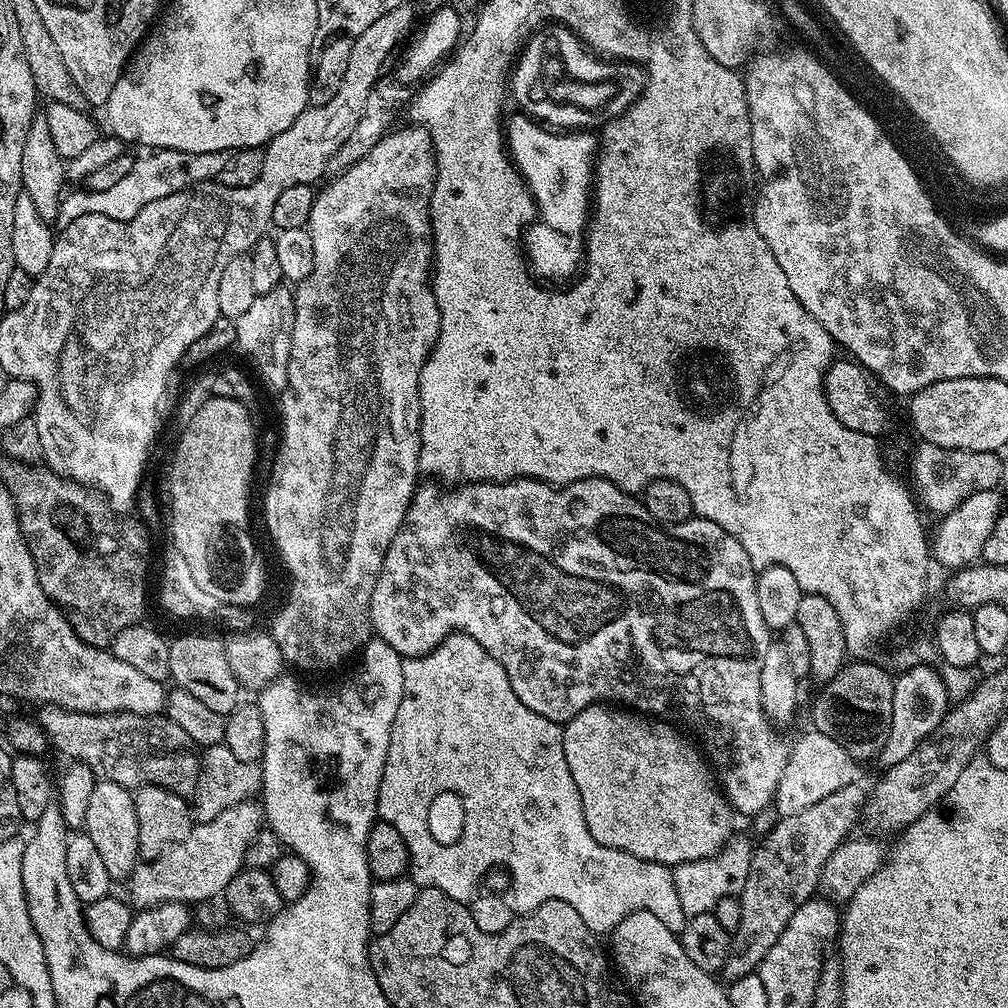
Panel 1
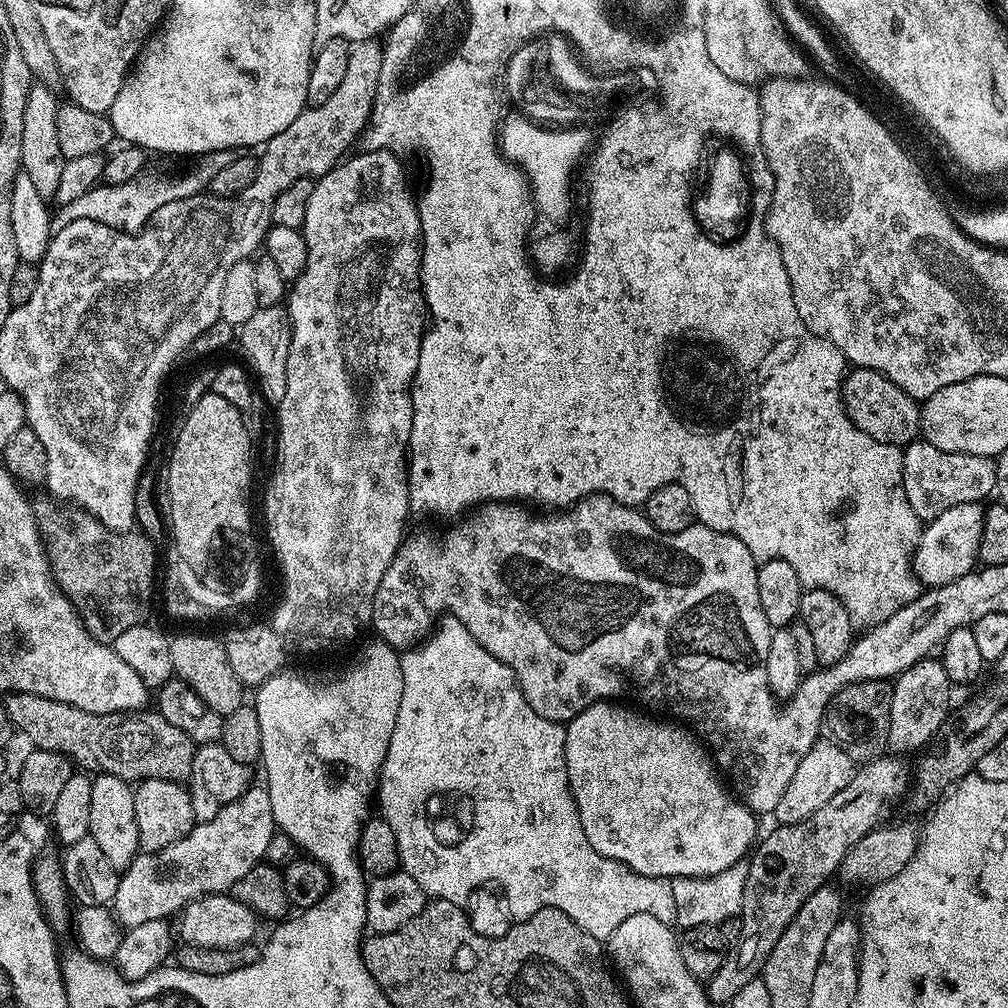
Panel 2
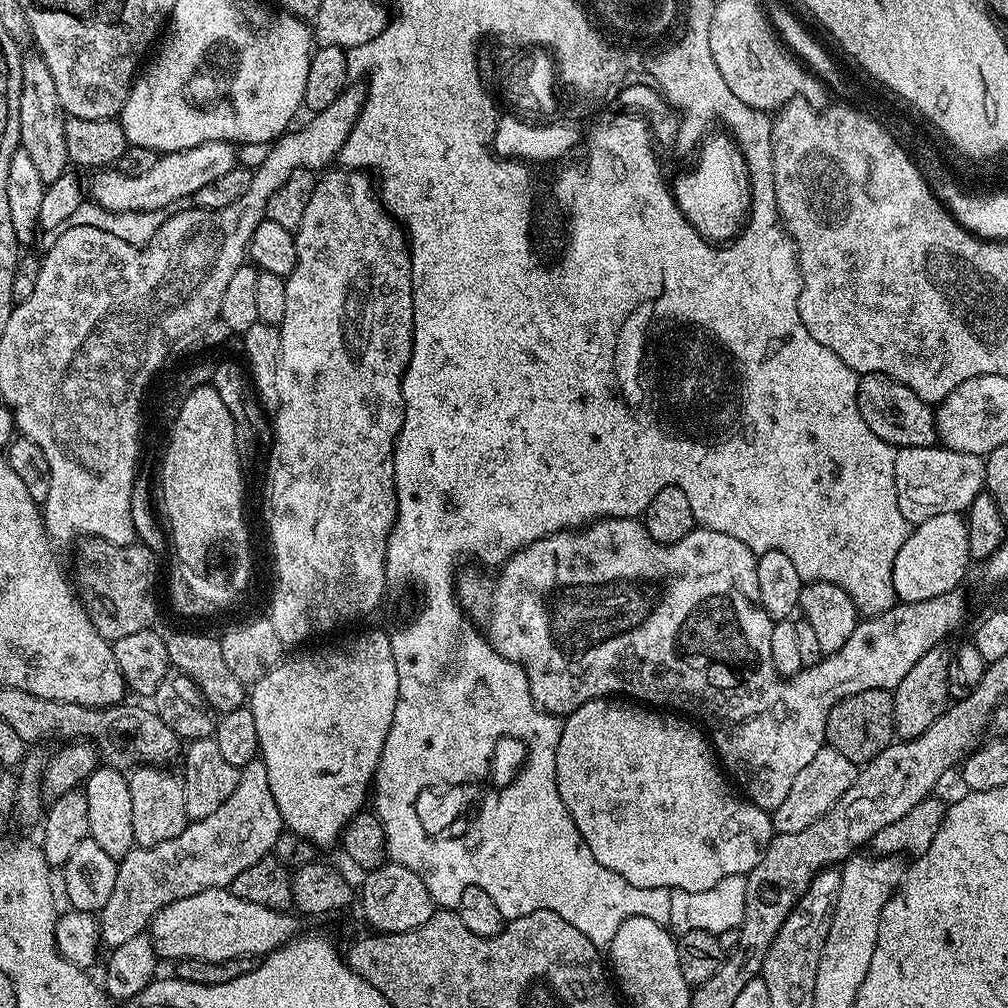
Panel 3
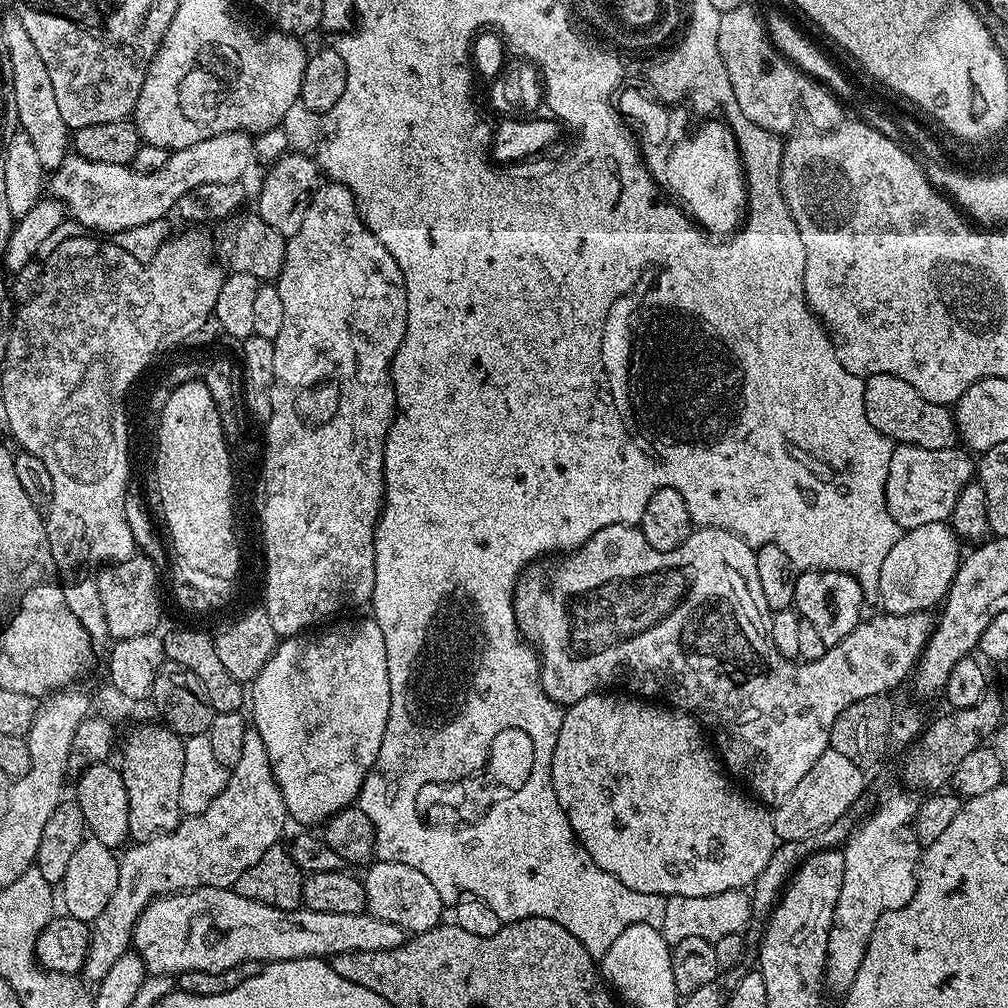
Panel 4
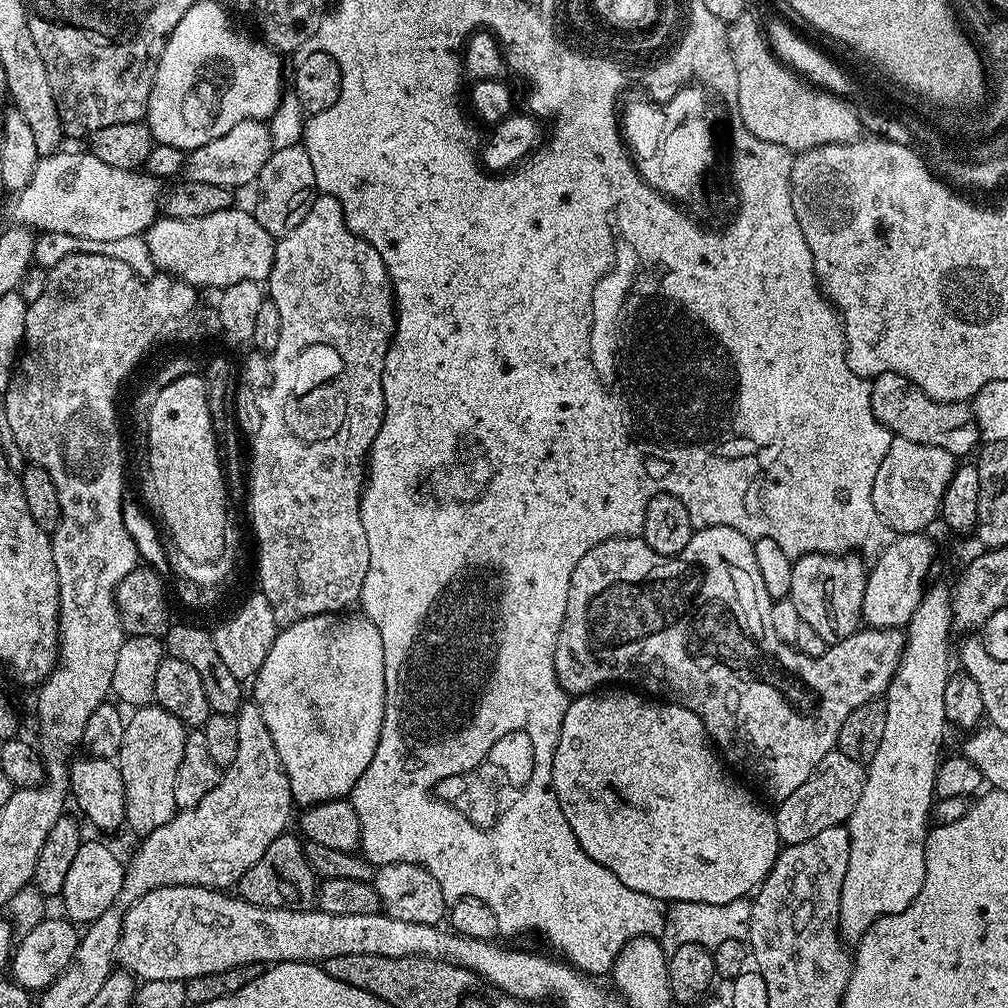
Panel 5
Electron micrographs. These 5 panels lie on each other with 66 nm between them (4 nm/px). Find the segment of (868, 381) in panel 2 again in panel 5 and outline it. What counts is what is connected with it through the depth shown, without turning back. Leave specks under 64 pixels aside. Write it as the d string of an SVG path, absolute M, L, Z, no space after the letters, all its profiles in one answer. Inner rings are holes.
M893 372L875 377L871 385L874 416L878 418L878 422L882 422L882 426L891 430L893 437L901 436L922 446L938 446L942 450L950 450L950 454L957 458L971 457L968 455L977 451L982 437L971 403L938 402L926 395L921 388L914 386L910 378Z

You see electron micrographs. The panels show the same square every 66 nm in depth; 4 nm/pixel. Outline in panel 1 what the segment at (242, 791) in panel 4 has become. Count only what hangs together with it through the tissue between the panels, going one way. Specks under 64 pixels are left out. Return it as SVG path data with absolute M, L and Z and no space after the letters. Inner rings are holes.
M255 799L230 806L230 810L222 810L218 818L205 824L193 823L190 834L165 850L158 860L137 863L126 884L127 899L137 909L156 908L159 904L195 906L199 900L212 900L215 896L217 899L225 886L245 867L246 850L264 823L263 807Z

